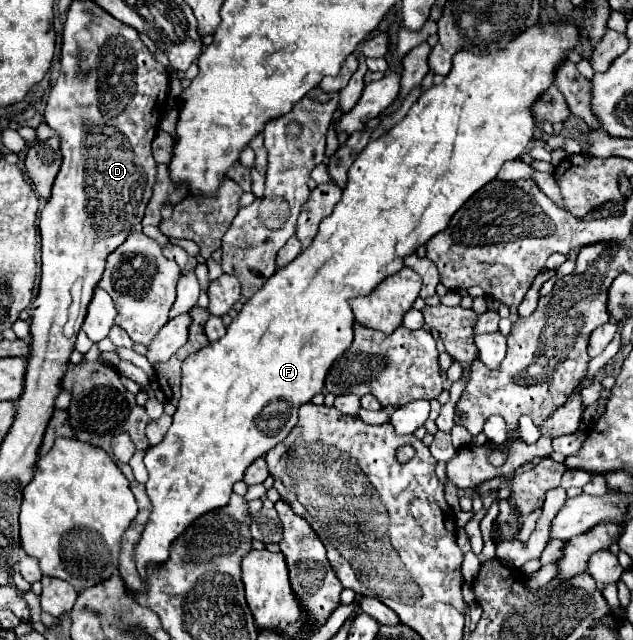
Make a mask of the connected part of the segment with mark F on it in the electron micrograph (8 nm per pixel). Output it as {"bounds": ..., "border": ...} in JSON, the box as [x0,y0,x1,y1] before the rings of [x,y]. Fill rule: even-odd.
{"bounds":[134,18,578,572],"border":[[[552,18],[552,24],[546,26],[544,30],[540,30],[538,26],[534,28],[528,28],[524,34],[520,34],[516,40],[512,40],[504,50],[496,52],[496,54],[488,54],[484,58],[480,56],[474,56],[472,52],[458,52],[454,56],[454,64],[452,64],[452,70],[450,74],[442,80],[442,84],[438,86],[432,86],[428,92],[424,92],[418,102],[408,110],[408,114],[404,116],[402,122],[398,122],[390,132],[382,134],[378,140],[370,142],[360,154],[358,158],[354,160],[350,172],[348,172],[348,184],[344,188],[344,194],[342,194],[342,200],[334,206],[334,212],[322,220],[320,224],[320,230],[314,238],[314,242],[304,250],[300,252],[300,256],[296,256],[288,266],[284,268],[278,268],[274,272],[274,276],[268,278],[268,282],[264,284],[264,288],[260,292],[256,292],[246,304],[244,308],[240,310],[240,314],[232,320],[232,324],[228,326],[226,330],[226,336],[220,338],[218,342],[214,344],[208,344],[206,348],[198,350],[196,354],[192,354],[190,358],[184,360],[182,364],[182,398],[180,398],[180,404],[178,404],[178,410],[176,414],[172,416],[174,422],[172,426],[168,428],[168,434],[166,438],[158,444],[158,446],[150,446],[146,456],[144,456],[144,464],[148,468],[148,482],[146,482],[146,492],[152,500],[152,514],[150,514],[150,520],[146,524],[146,530],[142,534],[142,540],[136,544],[136,550],[134,550],[134,560],[138,564],[138,572],[142,572],[146,568],[146,564],[154,562],[154,564],[160,564],[160,562],[166,562],[168,560],[168,554],[170,554],[170,544],[184,532],[184,528],[188,524],[192,524],[200,514],[208,512],[208,510],[214,510],[214,508],[220,508],[220,506],[226,506],[228,500],[230,500],[230,494],[232,494],[232,486],[244,478],[244,470],[258,458],[258,456],[264,456],[268,450],[272,450],[278,442],[282,442],[290,430],[296,426],[298,422],[298,408],[306,402],[312,402],[312,398],[322,392],[324,388],[324,380],[326,380],[326,374],[328,374],[328,368],[332,366],[332,362],[346,352],[346,348],[350,348],[352,344],[352,322],[354,322],[354,314],[348,306],[348,300],[356,298],[356,296],[368,296],[374,292],[374,288],[384,282],[388,276],[400,272],[404,268],[404,258],[414,254],[418,246],[424,246],[434,234],[440,234],[450,218],[454,216],[454,212],[476,192],[480,190],[484,184],[488,184],[490,180],[496,178],[500,166],[506,162],[506,160],[516,160],[522,156],[522,152],[526,150],[526,144],[528,140],[532,138],[534,134],[534,118],[530,114],[530,106],[532,102],[552,84],[552,76],[554,76],[554,70],[556,66],[566,58],[566,52],[572,50],[578,42],[578,30],[574,26],[572,20],[560,20],[560,18]],[[160,458],[166,458],[166,462],[162,464]]]}

